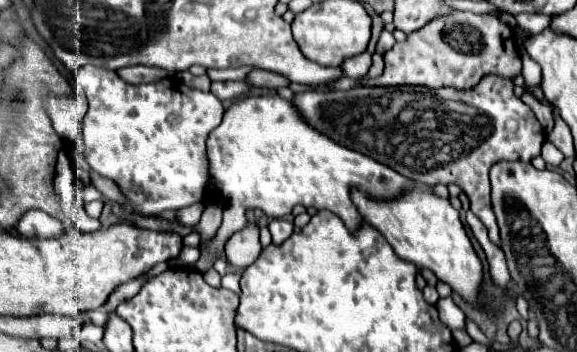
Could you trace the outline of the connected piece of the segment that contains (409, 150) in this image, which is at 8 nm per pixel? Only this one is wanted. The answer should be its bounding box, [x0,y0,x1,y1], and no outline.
[293,75,545,245]

